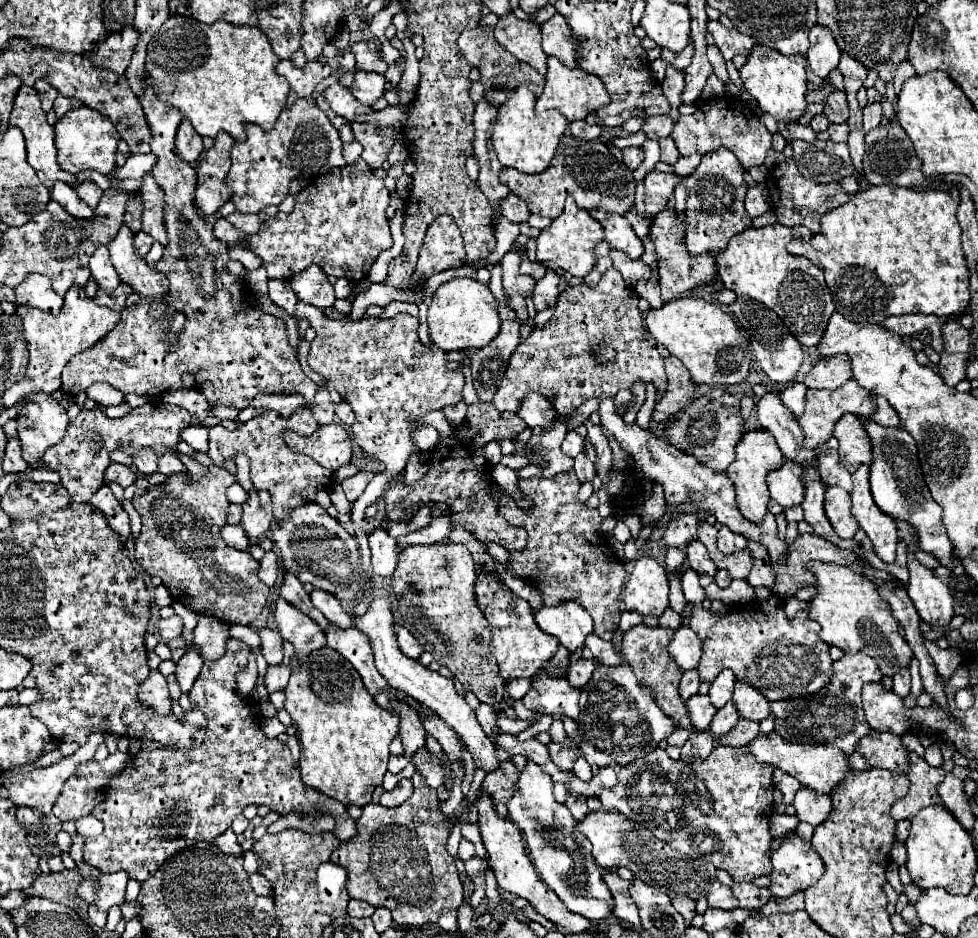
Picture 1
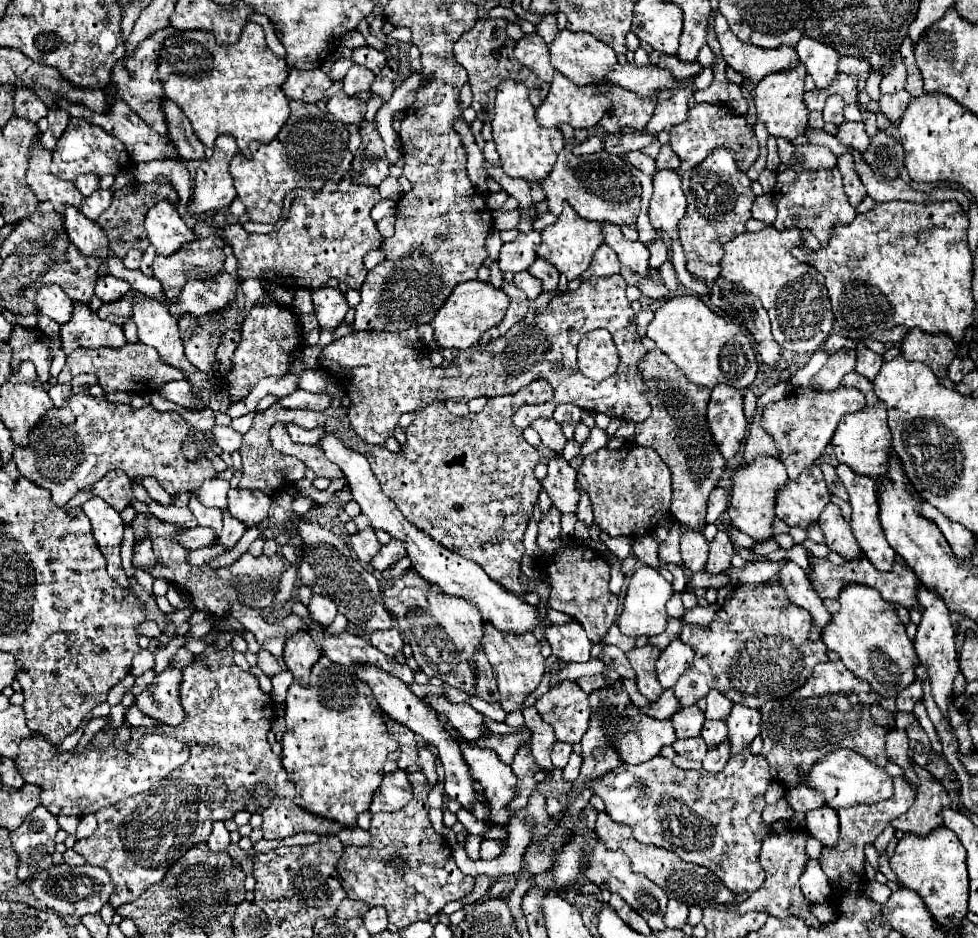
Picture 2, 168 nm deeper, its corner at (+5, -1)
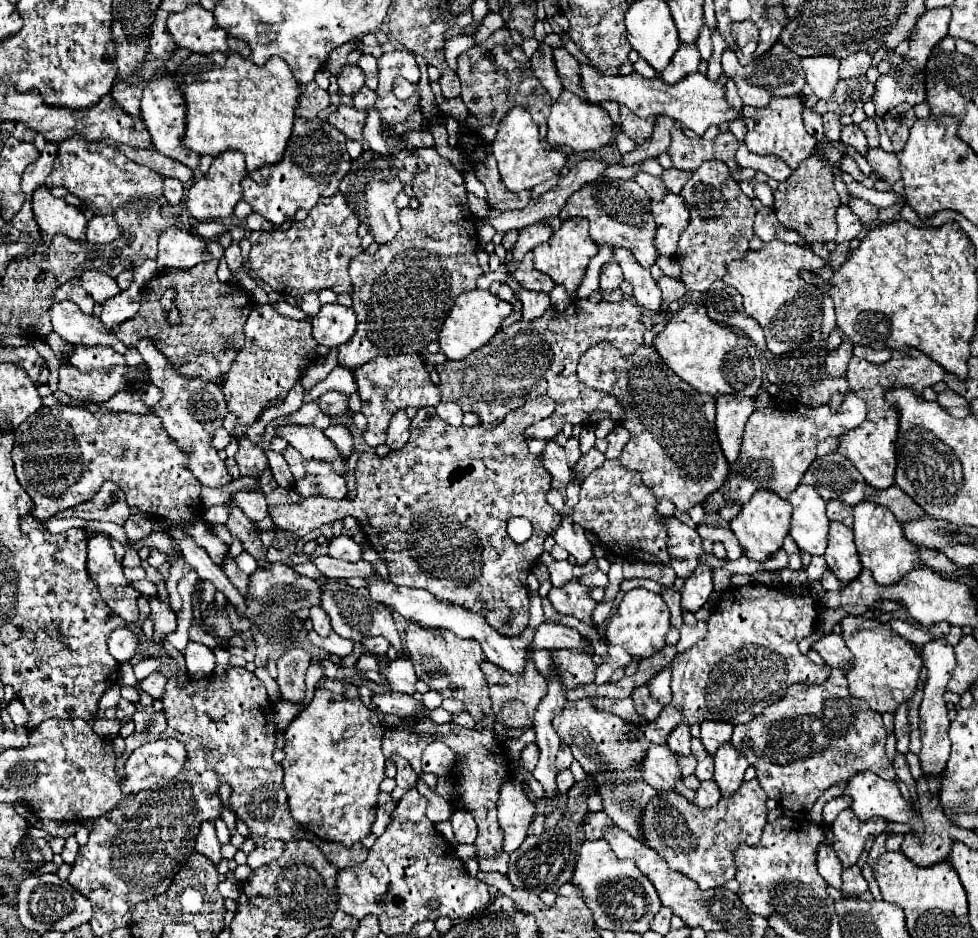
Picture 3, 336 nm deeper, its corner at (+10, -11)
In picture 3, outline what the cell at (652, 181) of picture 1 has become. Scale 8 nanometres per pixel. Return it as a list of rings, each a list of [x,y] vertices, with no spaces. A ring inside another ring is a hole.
[[[668,193],[666,201],[654,203],[652,201],[652,213],[658,225],[656,231],[656,245],[662,255],[674,255],[678,247],[680,233],[690,223],[690,211],[680,195]]]

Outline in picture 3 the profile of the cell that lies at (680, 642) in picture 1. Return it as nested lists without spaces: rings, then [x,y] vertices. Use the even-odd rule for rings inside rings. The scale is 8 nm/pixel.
[[[666,667],[666,669],[660,671],[656,677],[652,677],[650,683],[648,683],[650,693],[654,693],[654,699],[658,699],[662,705],[668,705],[668,703],[672,701],[670,679],[672,679],[672,673],[670,673],[670,667]]]

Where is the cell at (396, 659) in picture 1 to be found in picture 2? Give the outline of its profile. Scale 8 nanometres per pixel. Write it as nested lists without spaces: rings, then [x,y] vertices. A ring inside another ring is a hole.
[[[437,713],[437,719],[445,729],[453,731],[459,737],[459,747],[467,757],[471,775],[475,775],[475,779],[481,783],[485,797],[491,803],[491,811],[495,811],[495,821],[499,825],[507,823],[513,817],[513,813],[507,811],[505,805],[515,797],[515,775],[511,767],[505,765],[493,749],[471,745],[465,737],[461,737],[459,729],[455,731],[455,727],[449,723],[445,713]]]

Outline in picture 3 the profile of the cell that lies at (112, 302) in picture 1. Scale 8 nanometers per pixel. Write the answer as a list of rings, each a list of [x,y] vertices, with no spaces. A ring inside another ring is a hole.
[[[216,261],[196,265],[194,269],[162,269],[154,281],[142,287],[142,307],[134,321],[112,329],[114,335],[126,345],[136,347],[140,339],[150,339],[168,361],[182,373],[182,377],[198,377],[210,383],[222,383],[230,371],[236,355],[244,347],[244,323],[252,311],[252,297],[238,283],[220,283],[216,277]],[[166,289],[176,289],[176,307],[180,311],[180,323],[168,323],[166,313],[160,307],[160,297]]]

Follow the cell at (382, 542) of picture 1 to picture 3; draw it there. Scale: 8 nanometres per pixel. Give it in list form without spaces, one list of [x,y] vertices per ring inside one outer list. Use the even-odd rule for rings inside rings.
[[[338,535],[330,541],[328,545],[328,555],[334,559],[342,559],[342,561],[350,561],[356,563],[362,559],[362,547],[358,543],[354,543],[350,537],[346,535]]]

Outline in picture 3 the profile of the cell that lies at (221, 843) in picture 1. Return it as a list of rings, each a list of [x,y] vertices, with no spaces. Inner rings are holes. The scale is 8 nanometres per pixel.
[[[204,821],[202,827],[200,827],[200,833],[196,837],[196,845],[194,849],[202,855],[206,855],[208,859],[212,859],[214,863],[220,863],[220,843],[218,843],[218,837],[216,837],[216,829],[214,829],[214,823],[212,821]]]

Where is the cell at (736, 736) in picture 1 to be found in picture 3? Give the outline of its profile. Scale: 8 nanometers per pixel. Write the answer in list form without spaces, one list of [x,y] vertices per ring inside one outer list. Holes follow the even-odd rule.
[[[704,781],[704,783],[700,783],[700,789],[696,791],[696,803],[698,803],[698,807],[700,809],[710,809],[710,807],[714,807],[714,805],[718,805],[718,801],[720,801],[720,789],[718,789],[718,785],[714,783],[714,781]]]

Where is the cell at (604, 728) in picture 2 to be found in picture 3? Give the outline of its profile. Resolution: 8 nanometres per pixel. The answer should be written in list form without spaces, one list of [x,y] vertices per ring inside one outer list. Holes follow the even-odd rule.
[[[650,745],[646,761],[642,761],[642,775],[656,791],[676,791],[676,783],[682,781],[676,755],[666,745]]]

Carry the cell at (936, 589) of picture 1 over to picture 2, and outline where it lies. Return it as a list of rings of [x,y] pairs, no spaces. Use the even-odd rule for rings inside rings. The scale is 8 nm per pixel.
[[[917,587],[917,599],[921,605],[921,623],[917,625],[917,637],[915,637],[915,653],[919,657],[919,661],[927,667],[929,677],[931,677],[931,693],[933,699],[937,703],[937,707],[941,709],[943,715],[947,715],[947,697],[953,691],[953,679],[959,671],[957,667],[957,651],[955,651],[955,633],[953,633],[953,625],[949,621],[949,609],[943,601],[935,599],[935,595],[931,595],[931,591],[927,591],[927,587]]]

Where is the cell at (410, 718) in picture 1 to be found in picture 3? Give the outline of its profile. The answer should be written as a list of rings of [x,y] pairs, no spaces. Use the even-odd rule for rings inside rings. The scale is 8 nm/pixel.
[[[396,757],[394,763],[396,763],[396,769],[398,769],[398,773],[394,777],[398,785],[392,791],[392,799],[398,803],[406,791],[410,791],[410,789],[414,789],[418,785],[418,775],[412,771],[410,763],[406,763],[402,757]]]

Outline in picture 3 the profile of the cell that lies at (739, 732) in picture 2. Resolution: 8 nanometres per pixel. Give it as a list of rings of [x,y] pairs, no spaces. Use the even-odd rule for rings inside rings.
[[[722,745],[722,749],[718,749],[718,753],[714,755],[714,765],[714,781],[720,787],[722,797],[734,795],[734,791],[744,781],[744,773],[748,769],[746,759],[732,745]]]

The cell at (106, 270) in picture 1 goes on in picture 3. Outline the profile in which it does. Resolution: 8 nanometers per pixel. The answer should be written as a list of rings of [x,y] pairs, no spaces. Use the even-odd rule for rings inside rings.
[[[132,283],[128,291],[122,291],[118,297],[112,297],[102,305],[102,323],[112,329],[132,317],[136,317],[140,309],[140,285]]]

